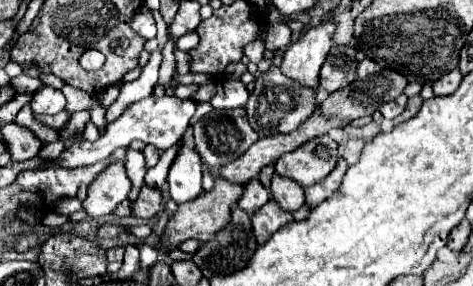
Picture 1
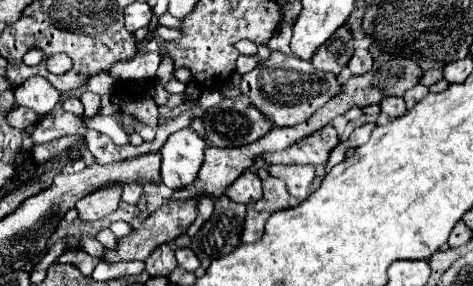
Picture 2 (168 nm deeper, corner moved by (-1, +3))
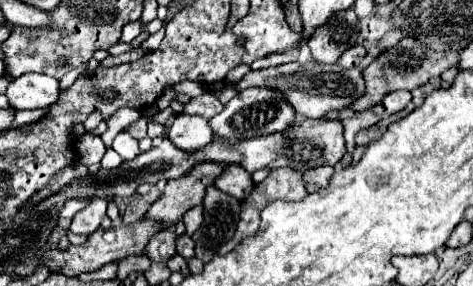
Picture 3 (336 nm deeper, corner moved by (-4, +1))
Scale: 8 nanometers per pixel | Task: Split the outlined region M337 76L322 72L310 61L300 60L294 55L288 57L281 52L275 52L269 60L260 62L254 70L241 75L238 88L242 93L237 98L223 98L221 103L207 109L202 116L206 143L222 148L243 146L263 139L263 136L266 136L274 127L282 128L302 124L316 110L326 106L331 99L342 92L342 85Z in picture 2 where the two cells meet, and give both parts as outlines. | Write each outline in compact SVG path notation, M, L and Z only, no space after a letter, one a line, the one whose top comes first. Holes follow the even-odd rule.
M275 52L269 60L260 62L254 70L241 75L238 88L262 110L263 115L270 117L274 127L291 127L308 120L316 110L342 92L337 76L322 72L310 61Z
M239 94L237 98L223 98L222 102L207 109L202 116L205 127L205 139L207 144L225 147L243 146L263 139L274 125L270 117L263 115L262 110L245 94Z

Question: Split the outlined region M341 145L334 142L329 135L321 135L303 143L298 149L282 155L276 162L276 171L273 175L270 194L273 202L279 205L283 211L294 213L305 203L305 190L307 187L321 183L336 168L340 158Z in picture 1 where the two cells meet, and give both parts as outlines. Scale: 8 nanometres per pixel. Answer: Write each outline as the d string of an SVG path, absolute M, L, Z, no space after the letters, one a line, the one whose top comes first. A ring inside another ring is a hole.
M321 135L303 143L298 149L282 155L276 162L275 173L282 178L292 179L300 187L321 183L336 168L341 145L329 135Z
M274 174L271 180L270 194L273 202L279 205L283 211L294 213L305 203L305 190L292 179L282 178Z

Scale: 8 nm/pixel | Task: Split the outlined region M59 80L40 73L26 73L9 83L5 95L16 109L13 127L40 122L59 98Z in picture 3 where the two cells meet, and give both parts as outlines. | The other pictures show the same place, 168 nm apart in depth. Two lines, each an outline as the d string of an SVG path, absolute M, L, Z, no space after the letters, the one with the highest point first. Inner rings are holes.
M26 73L9 83L5 95L16 110L49 109L59 98L59 80L40 73Z
M47 109L16 110L13 127L24 127L40 122L46 115Z

